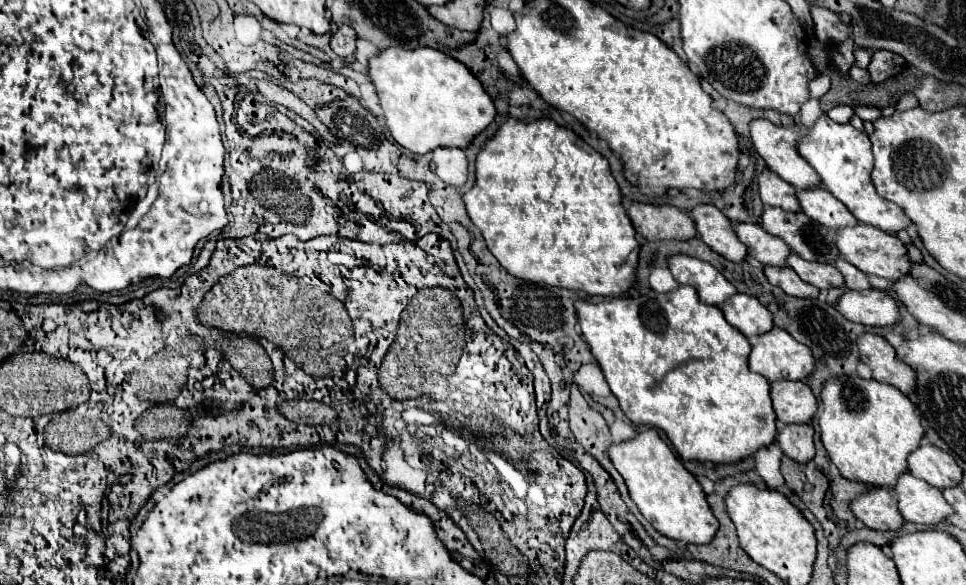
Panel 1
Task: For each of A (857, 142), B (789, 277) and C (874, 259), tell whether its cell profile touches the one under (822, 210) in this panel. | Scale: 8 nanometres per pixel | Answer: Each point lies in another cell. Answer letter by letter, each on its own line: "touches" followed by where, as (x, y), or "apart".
A: touches (842, 203)
B: apart
C: touches (847, 226)

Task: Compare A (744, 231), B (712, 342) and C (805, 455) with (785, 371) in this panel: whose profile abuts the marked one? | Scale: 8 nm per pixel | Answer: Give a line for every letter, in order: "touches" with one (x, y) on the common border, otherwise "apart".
A: apart
B: touches (755, 371)
C: apart

